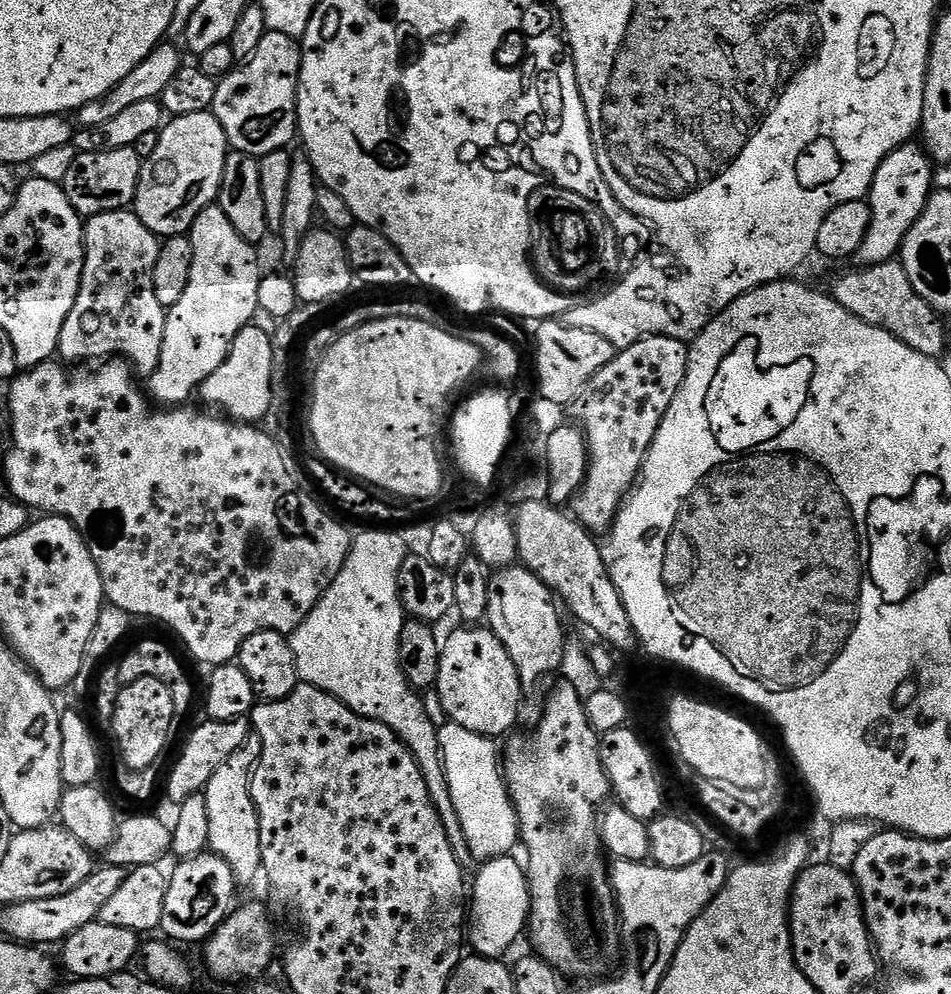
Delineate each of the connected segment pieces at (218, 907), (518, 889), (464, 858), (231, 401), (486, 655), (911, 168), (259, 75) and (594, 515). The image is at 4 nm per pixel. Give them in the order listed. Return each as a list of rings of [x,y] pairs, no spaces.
[[[215,854],[195,856],[179,861],[175,866],[177,868],[168,876],[166,906],[162,906],[159,931],[165,932],[163,935],[177,945],[200,946],[232,915],[237,903],[238,885],[230,866],[226,866],[224,859]]]
[[[510,855],[496,857],[479,865],[480,873],[470,884],[470,911],[466,916],[466,936],[477,956],[503,957],[519,936],[525,935],[532,899],[526,871]]]
[[[396,532],[355,533],[352,548],[348,552],[338,578],[334,578],[334,582],[325,588],[324,595],[317,600],[314,610],[310,610],[307,618],[290,634],[294,662],[298,666],[298,674],[303,683],[318,686],[318,690],[326,690],[326,694],[338,698],[360,716],[382,722],[390,730],[394,730],[396,737],[412,751],[413,758],[422,770],[426,790],[430,790],[430,798],[438,810],[439,818],[442,819],[442,826],[446,829],[450,846],[460,864],[468,866],[473,863],[473,859],[469,854],[460,819],[450,798],[450,789],[444,773],[443,754],[437,736],[438,724],[432,721],[427,706],[420,701],[421,693],[410,690],[409,682],[400,665],[398,642],[406,613],[400,601],[398,578],[402,570],[402,562],[409,554],[410,548],[404,545],[403,538]]]
[[[251,326],[244,328],[228,351],[226,362],[222,362],[222,366],[218,366],[218,370],[214,370],[214,374],[210,374],[210,378],[200,385],[199,399],[204,399],[208,404],[217,404],[225,417],[237,422],[263,421],[272,405],[273,366],[272,336]]]
[[[463,626],[451,635],[446,648],[440,650],[440,669],[434,692],[440,695],[444,716],[449,721],[480,735],[507,737],[520,716],[522,689],[518,670],[514,662],[510,662],[506,646],[498,642],[487,626]]]
[[[916,142],[895,148],[878,166],[874,174],[872,190],[866,197],[872,217],[870,230],[866,230],[866,238],[858,253],[861,265],[884,264],[899,253],[906,234],[910,234],[914,222],[918,222],[922,210],[928,205],[928,197],[934,191],[932,171],[934,171],[932,161],[924,153],[923,147]]]
[[[268,31],[251,58],[233,68],[231,74],[217,83],[210,110],[218,118],[235,151],[259,158],[274,150],[285,150],[291,140],[297,139],[296,95],[301,51],[301,45],[286,34]]]
[[[644,336],[629,348],[619,349],[616,357],[606,362],[606,366],[602,366],[602,370],[598,370],[598,374],[594,374],[594,378],[590,378],[584,387],[574,411],[588,441],[588,473],[584,475],[584,484],[579,492],[570,501],[570,512],[589,532],[604,534],[611,529],[620,512],[620,505],[639,481],[640,469],[658,434],[658,426],[666,410],[670,410],[670,402],[674,402],[688,373],[688,349],[685,341],[669,336]]]

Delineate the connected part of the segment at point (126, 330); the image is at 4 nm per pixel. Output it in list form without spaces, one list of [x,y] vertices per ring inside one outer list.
[[[135,211],[87,217],[84,225],[82,282],[74,310],[70,310],[60,335],[58,356],[65,365],[84,366],[87,360],[104,362],[109,358],[123,358],[141,377],[151,377],[160,364],[162,338],[166,330],[166,310],[154,294],[154,262],[158,262],[160,245],[161,241],[139,220]]]

